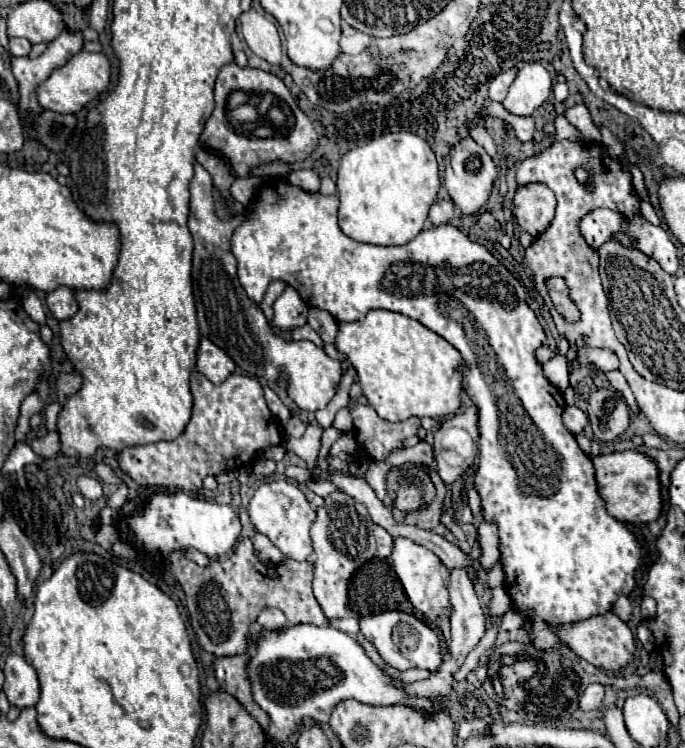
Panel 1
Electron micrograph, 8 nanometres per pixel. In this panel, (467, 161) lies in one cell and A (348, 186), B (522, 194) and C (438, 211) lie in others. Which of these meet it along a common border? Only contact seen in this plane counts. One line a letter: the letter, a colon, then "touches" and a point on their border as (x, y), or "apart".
A: touches (441, 178)
B: apart
C: touches (454, 205)

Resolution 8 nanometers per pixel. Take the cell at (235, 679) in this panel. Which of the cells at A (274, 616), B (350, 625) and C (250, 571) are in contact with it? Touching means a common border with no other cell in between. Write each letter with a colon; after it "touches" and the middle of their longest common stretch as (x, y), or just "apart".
A: apart
B: apart
C: touches (230, 655)

